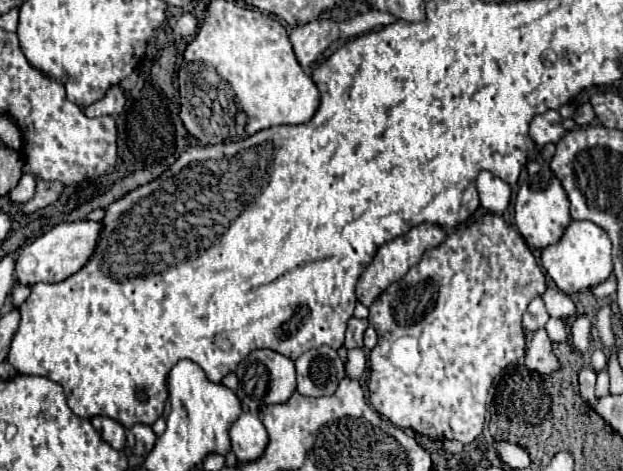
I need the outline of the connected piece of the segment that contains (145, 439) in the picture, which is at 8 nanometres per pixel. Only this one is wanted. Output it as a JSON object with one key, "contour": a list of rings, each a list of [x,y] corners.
{"contour":[[[135,425],[131,429],[127,429],[127,447],[135,453],[135,455],[147,455],[151,451],[151,447],[155,445],[157,435],[151,427],[147,425]]]}

